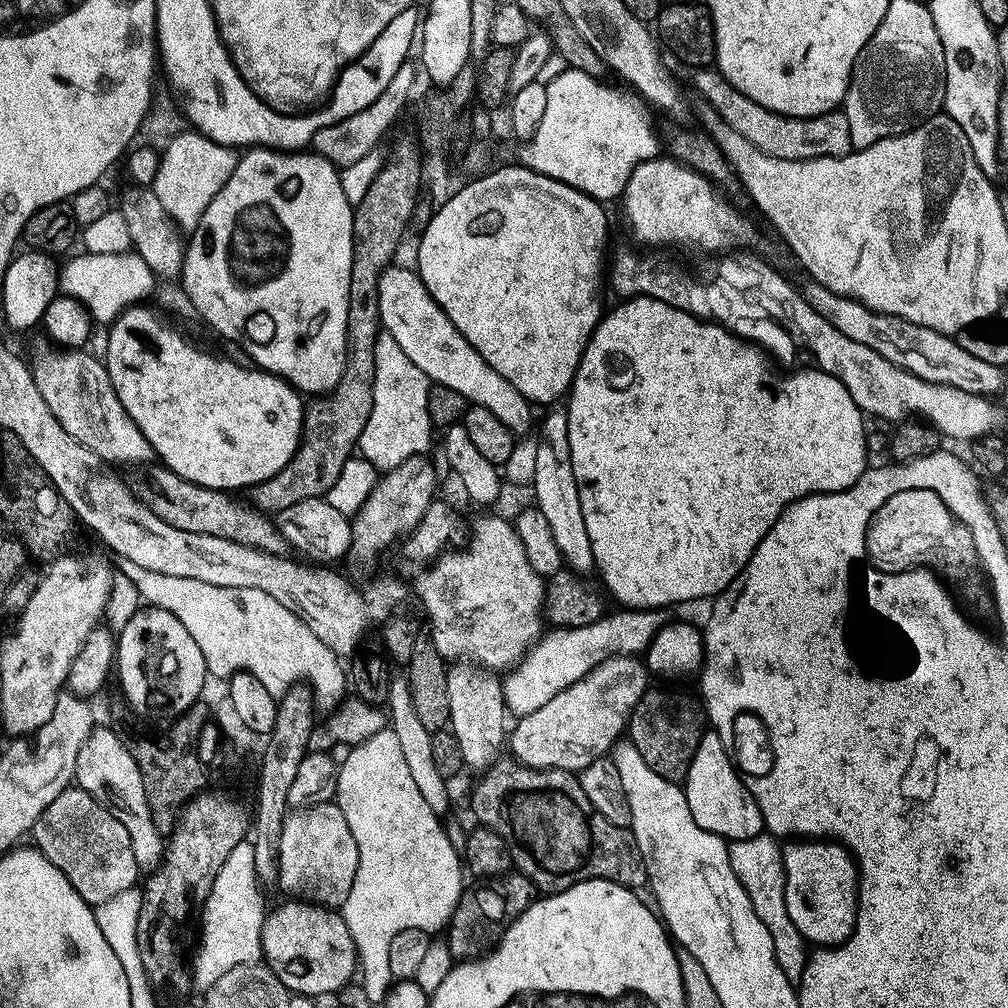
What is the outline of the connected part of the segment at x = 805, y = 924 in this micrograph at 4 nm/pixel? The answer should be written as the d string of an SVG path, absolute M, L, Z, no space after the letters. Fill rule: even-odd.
M800 838L789 848L783 849L784 854L784 885L786 886L786 910L790 914L790 922L798 926L798 930L804 935L805 941L812 946L835 946L843 944L852 936L856 928L856 906L858 903L858 865L849 849L839 842L833 842L827 838Z

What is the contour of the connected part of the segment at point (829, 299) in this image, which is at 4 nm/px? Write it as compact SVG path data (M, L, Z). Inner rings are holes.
M808 282L802 288L806 302L830 322L830 326L838 326L846 338L854 338L854 342L862 342L862 346L870 346L870 350L878 350L882 358L894 362L900 368L906 369L910 374L922 378L931 384L949 384L952 388L961 388L976 395L995 397L995 392L1004 388L1004 368L990 366L990 362L982 362L966 354L962 346L956 344L951 335L935 332L926 326L918 326L901 316L888 316L885 312L875 312L865 304L840 296L830 291L825 284Z

